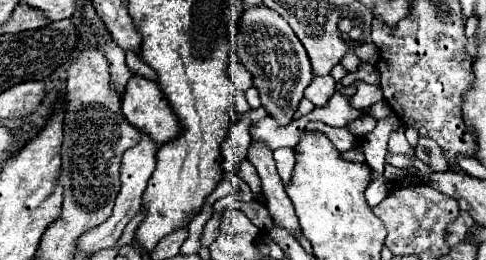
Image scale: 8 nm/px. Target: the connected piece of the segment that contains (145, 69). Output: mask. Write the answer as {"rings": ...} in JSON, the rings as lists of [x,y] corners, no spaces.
{"rings":[[[125,51],[125,55],[127,55],[127,67],[129,67],[133,73],[139,73],[139,75],[145,75],[145,77],[153,77],[153,81],[155,81],[153,69],[149,69],[149,65],[145,65],[133,51]]]}

